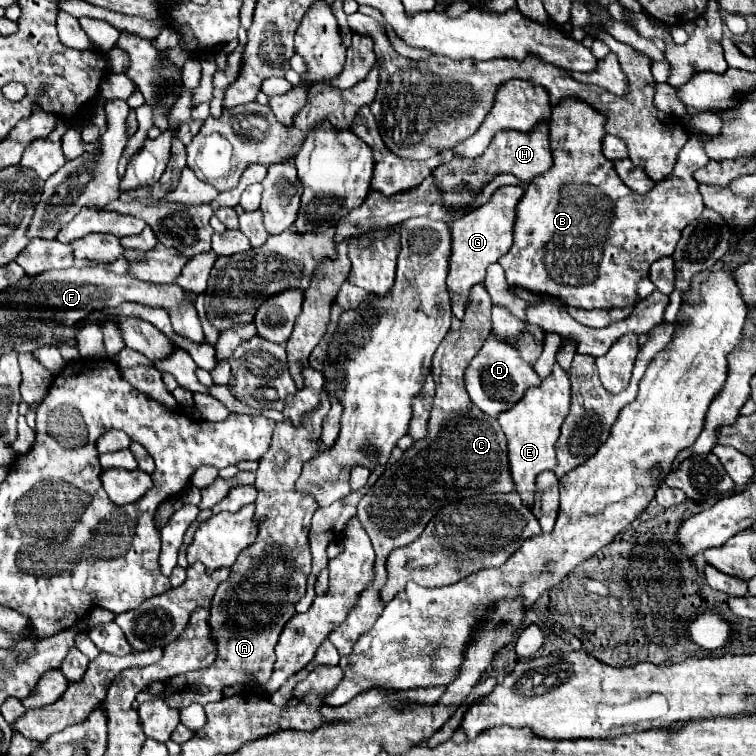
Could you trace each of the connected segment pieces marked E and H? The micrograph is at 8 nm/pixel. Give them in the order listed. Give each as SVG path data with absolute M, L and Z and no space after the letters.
M554 365L554 371L548 379L544 379L538 387L532 387L528 395L516 407L508 409L498 417L498 423L508 439L508 469L514 481L516 493L522 499L524 507L532 507L532 491L536 487L538 473L556 467L554 443L560 435L560 425L570 411L570 379L568 373Z
M542 121L532 131L520 133L520 131L500 131L492 137L488 149L476 157L476 159L460 159L452 157L452 161L436 167L432 177L436 177L436 183L440 185L446 205L450 209L466 207L474 201L474 197L480 193L480 187L486 185L494 175L498 173L512 173L522 183L530 183L536 175L542 175L552 167L552 153L548 147L548 125Z

